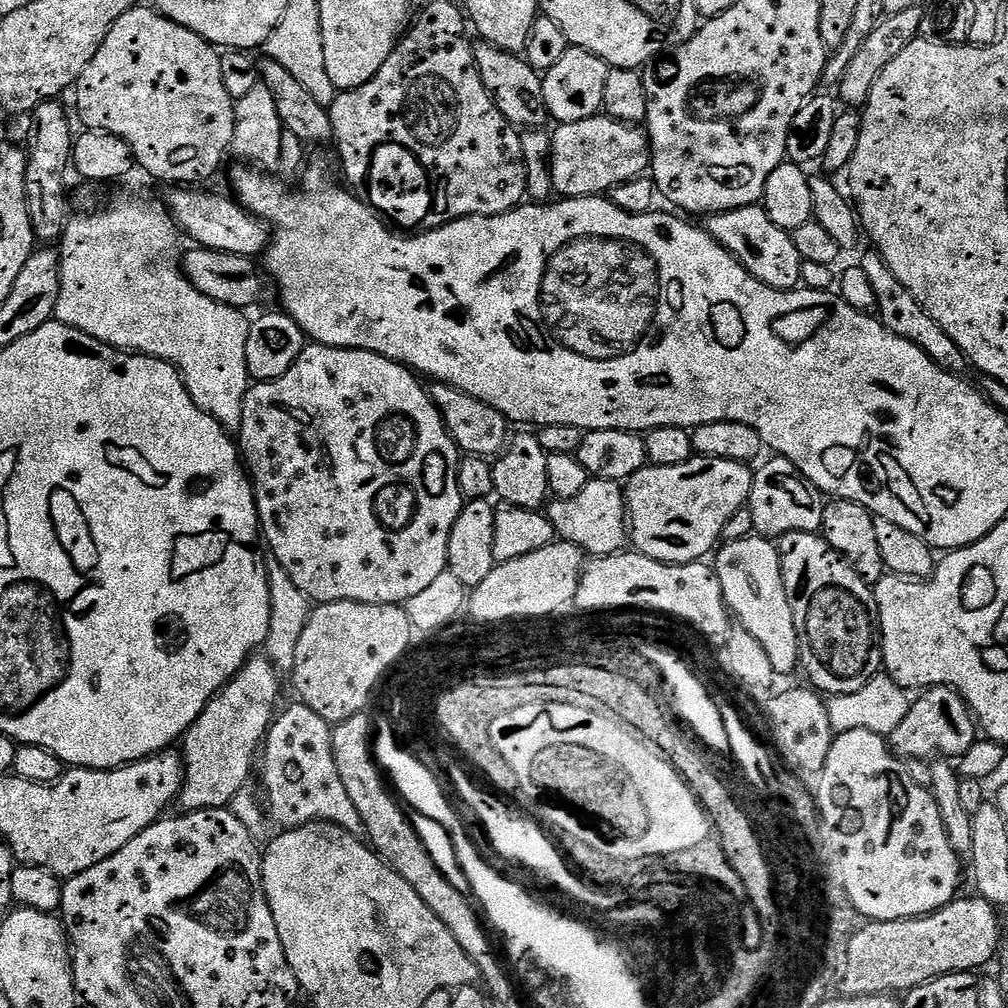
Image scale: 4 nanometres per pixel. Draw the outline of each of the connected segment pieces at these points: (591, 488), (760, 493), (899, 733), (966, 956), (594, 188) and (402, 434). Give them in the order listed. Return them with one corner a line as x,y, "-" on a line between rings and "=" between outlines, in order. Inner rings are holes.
589,479
588,485
575,498
565,500
553,499
547,505
546,515
556,528
559,539
577,544
589,557
614,556
617,552
625,551
630,544
630,519
628,517
628,501
625,489
618,480
=
783,458
771,459
765,459
759,465
761,468
755,469
752,492
746,505
754,514
756,532
765,538
779,538
795,532
819,533
824,527
825,493
805,478
794,462
=
930,688
913,699
912,709
902,720
902,726
891,734
890,747
897,756
909,761
931,761
933,758
952,758
948,756
962,757
970,746
976,744
977,739
978,721
964,695
955,688
=
957,898
929,916
917,916
914,920
878,920
865,923
850,942
849,952
842,963
844,979
842,992
846,996
882,996
907,994
920,984
928,984
940,976
955,972
975,973
983,964
993,963
994,953
1002,943
997,909
989,900
=
607,114
582,122
561,124
551,133
551,167
555,191
564,198
598,196
631,180
641,179
650,168
650,145
639,127
613,120
=
312,342
304,347
298,362
294,362
294,366
290,366
290,370
286,370
286,374
282,374
282,378
256,382
249,387
242,406
242,422
238,429
238,448
242,453
243,463
246,465
246,471
251,479
252,489
256,492
256,509
260,515
260,531
266,544
272,547
271,555
278,562
282,562
282,566
286,566
286,574
290,574
294,586
298,586
298,590
305,592
309,600
320,604
329,604
335,600
349,600
350,602
362,602
363,604
398,604
404,606
408,600
420,594
426,587
433,585
434,580
440,574
448,571
450,534
454,530
454,522
458,522
458,514
464,509
466,503
460,489
462,453
453,442
452,437
448,435
448,427
444,424
440,409
432,400
429,389
427,387
423,388
420,383
422,383
421,377
413,372
411,368
406,367
405,364
394,362
385,356
379,356
376,352
367,352
357,348
331,348
325,344

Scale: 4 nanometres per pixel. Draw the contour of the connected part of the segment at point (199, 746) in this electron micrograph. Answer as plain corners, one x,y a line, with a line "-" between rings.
253,658
229,684
208,703
206,710
188,728
182,737
184,758
184,787
178,797
178,804
184,812
197,812
207,808
228,808
239,792
245,791
252,763
257,763
258,753
268,739
268,730
278,715
276,703
280,700
281,673
267,658

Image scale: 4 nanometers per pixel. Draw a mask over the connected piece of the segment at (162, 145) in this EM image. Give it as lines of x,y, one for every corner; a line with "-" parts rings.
141,6
132,8
126,14
122,14
122,18
118,18
118,22
114,22
114,26
110,26
110,34
106,34
106,42
102,42
98,54
94,54
90,66
86,66
86,70
74,85
76,112
80,115
80,120
84,123
83,127
85,129
94,132
109,132
125,140
132,151
133,161
139,167
141,164
154,179
173,180
171,183
176,186
203,185
200,184
203,180
210,179
219,170
220,163
224,160
224,155
229,155
232,139
234,138
234,130
236,129
237,105
230,98
230,94
226,94
226,85
222,82
222,62
220,57
221,53
213,45
209,44
207,40
203,40
201,36
194,34
190,30
186,30
186,26
178,26
178,22
166,18
155,7
149,6
147,8
147,6

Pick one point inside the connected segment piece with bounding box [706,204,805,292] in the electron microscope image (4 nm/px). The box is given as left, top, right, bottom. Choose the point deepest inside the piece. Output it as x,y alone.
767,252

